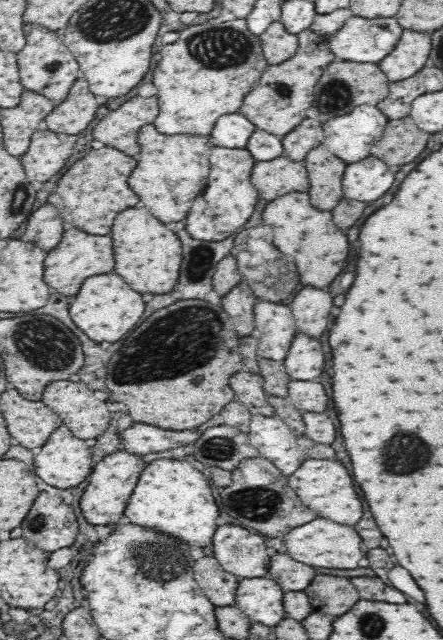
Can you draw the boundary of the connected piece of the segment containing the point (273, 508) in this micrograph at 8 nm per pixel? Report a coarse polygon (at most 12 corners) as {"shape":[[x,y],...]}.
{"shape":[[268,458],[219,487],[243,528],[279,538],[317,518]]}

